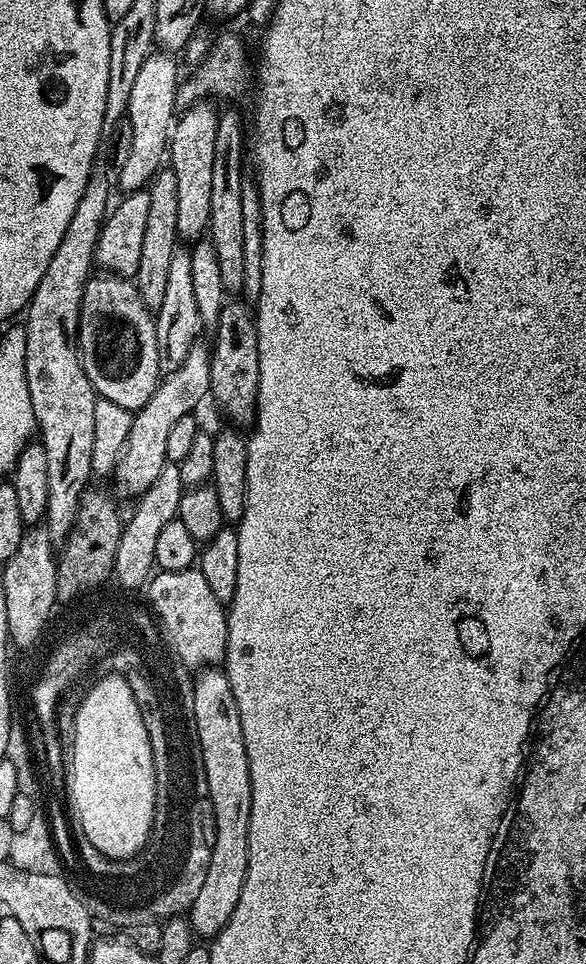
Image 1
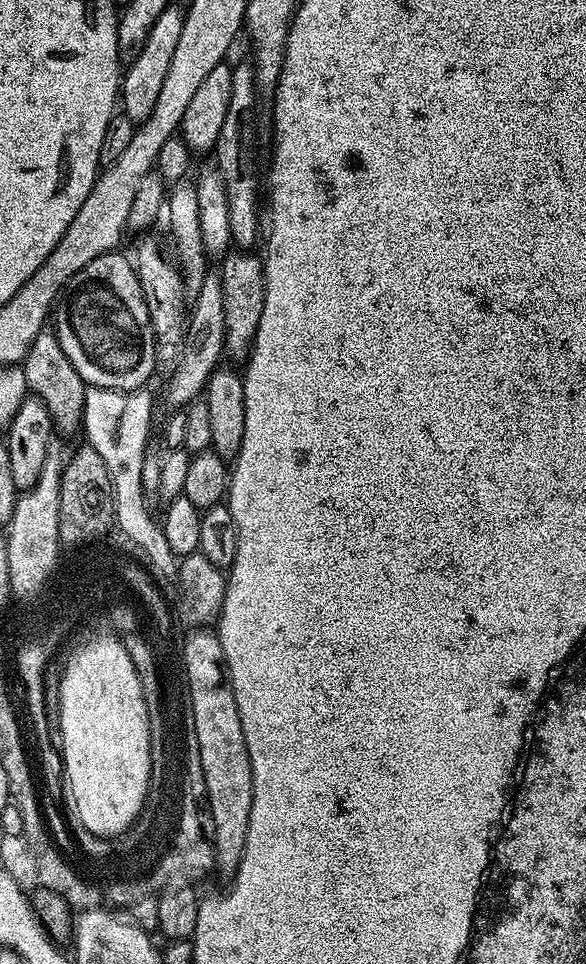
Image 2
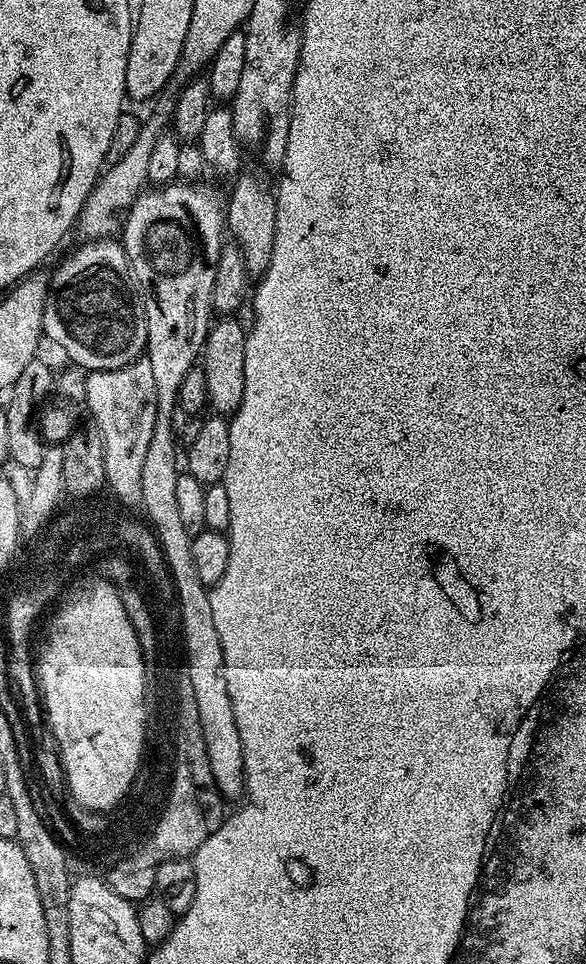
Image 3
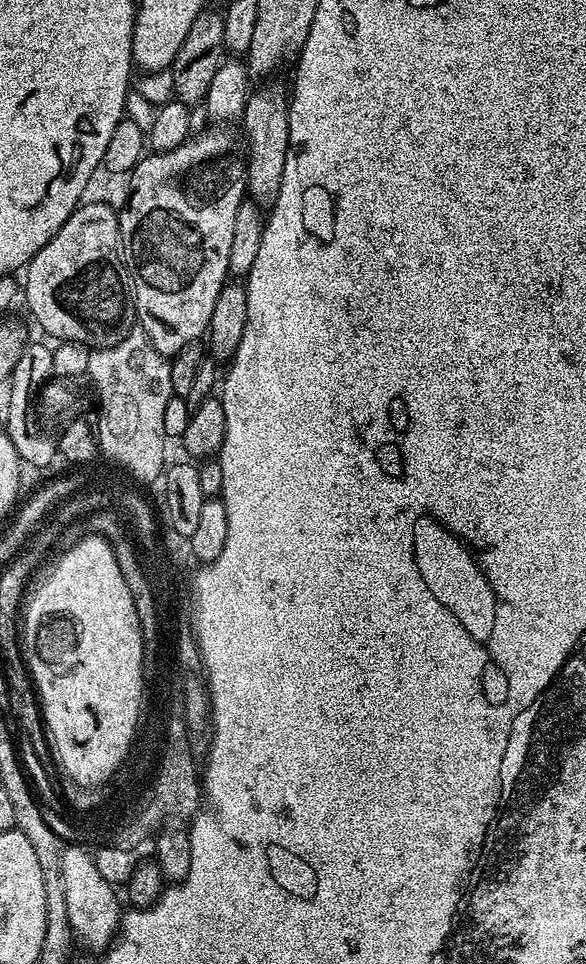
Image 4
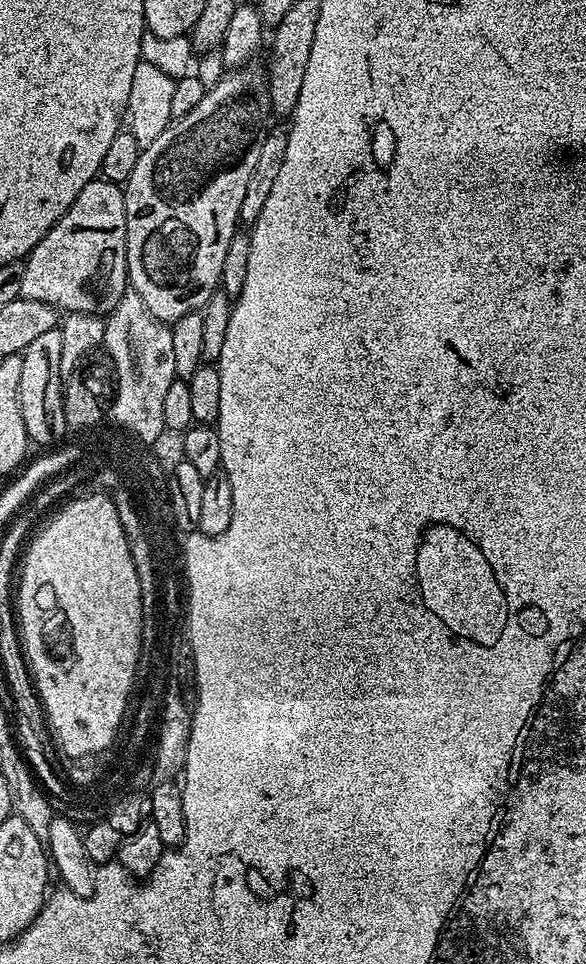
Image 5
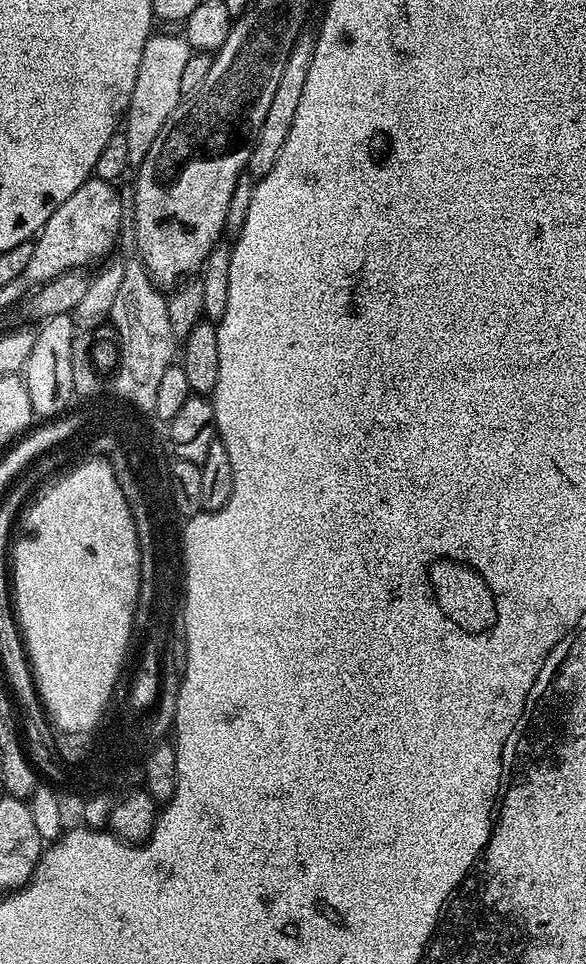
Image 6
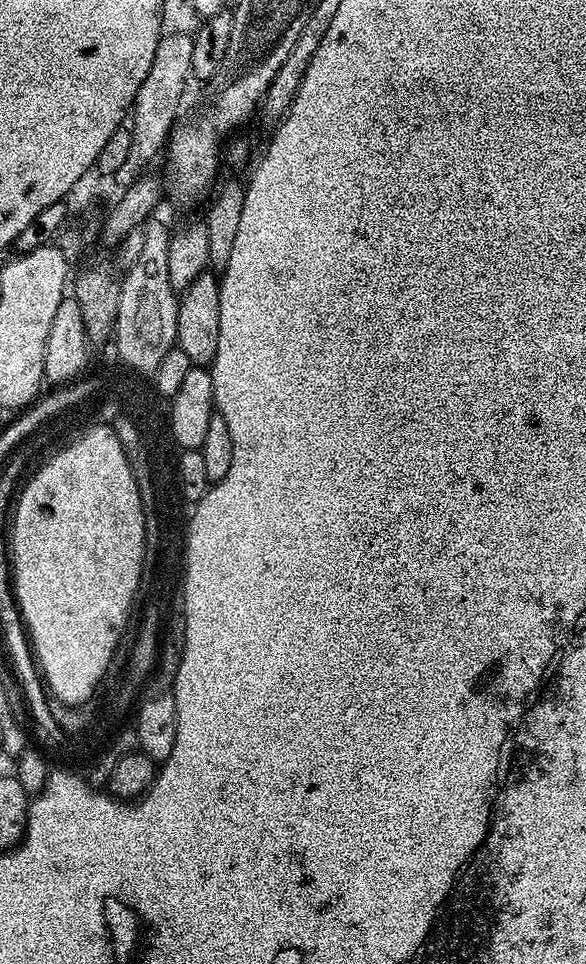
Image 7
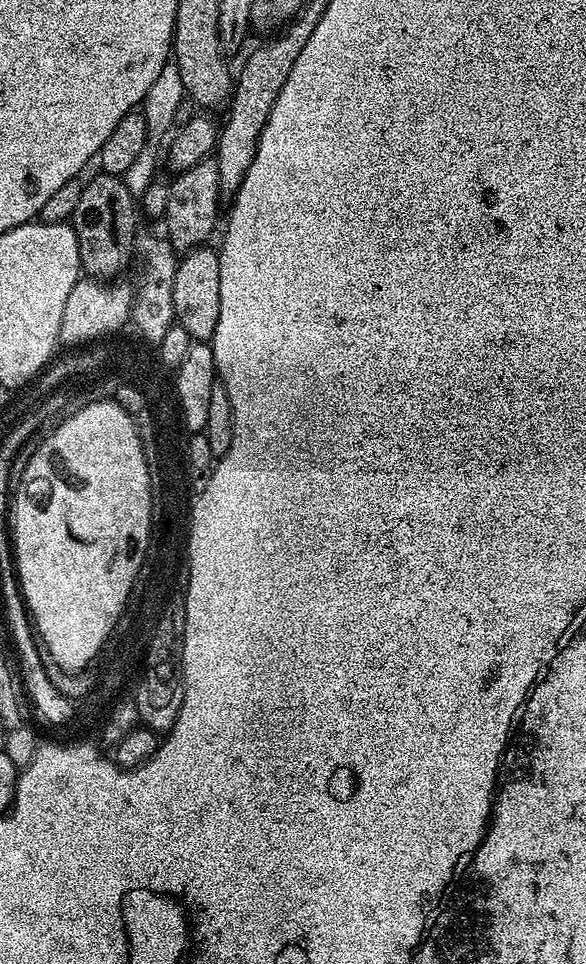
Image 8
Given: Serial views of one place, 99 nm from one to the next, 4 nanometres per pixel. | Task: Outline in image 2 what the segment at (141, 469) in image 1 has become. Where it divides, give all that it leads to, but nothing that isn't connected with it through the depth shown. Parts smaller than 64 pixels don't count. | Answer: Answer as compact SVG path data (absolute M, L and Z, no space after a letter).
M208 274L202 282L202 288L190 304L190 315L186 320L184 347L171 369L172 377L168 380L168 400L172 406L187 406L203 393L207 380L221 363L225 355L226 306L223 302L222 282L219 275Z

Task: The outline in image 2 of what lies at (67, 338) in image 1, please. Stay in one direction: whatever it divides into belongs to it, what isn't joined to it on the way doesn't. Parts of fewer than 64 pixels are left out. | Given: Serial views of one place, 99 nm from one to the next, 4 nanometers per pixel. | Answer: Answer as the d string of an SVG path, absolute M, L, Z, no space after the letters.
M40 331L38 338L34 338L30 350L24 355L22 367L27 391L31 395L37 396L46 406L55 431L60 434L65 434L64 432L79 433L82 428L86 385L78 374L78 370L74 370L70 358L66 358L66 350L62 350L55 331Z

